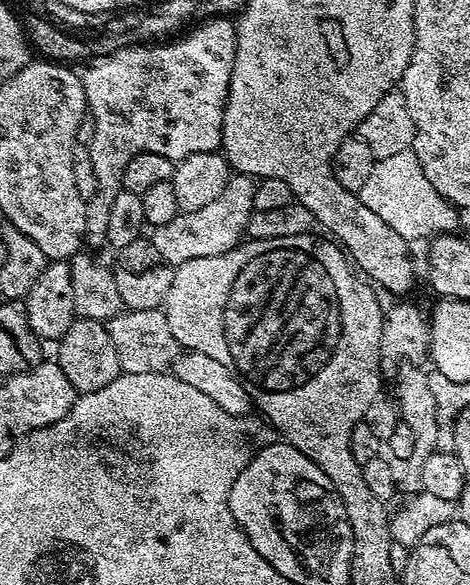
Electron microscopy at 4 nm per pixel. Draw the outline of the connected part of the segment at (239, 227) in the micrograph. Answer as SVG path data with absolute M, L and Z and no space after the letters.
M231 174L228 185L216 201L202 206L198 211L183 211L168 225L153 228L152 242L165 263L177 265L187 263L196 257L216 257L228 253L238 246L246 234L246 226L253 213L252 197L256 194L256 182L251 176Z

